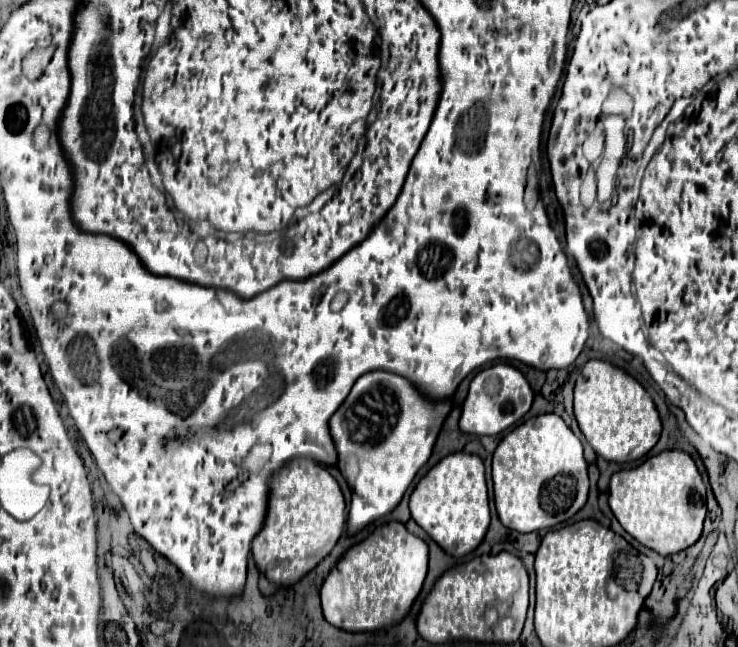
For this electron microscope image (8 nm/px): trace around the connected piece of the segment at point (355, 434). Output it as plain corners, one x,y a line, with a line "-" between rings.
371,371
357,379
351,393
329,421
341,473
345,475
347,463
357,463
357,475
351,481
353,495
347,535
359,533
399,505
417,471
431,457
433,443
449,409
449,401
427,401
407,379
389,371

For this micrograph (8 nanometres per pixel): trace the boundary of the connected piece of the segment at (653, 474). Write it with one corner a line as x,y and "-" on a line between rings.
663,451
635,469
617,471
609,485
609,507
621,527
641,545
667,557
691,547
703,531
707,513
705,485
685,451

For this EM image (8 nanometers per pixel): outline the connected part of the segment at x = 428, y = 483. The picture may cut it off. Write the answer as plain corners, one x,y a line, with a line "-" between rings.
467,453
447,455
417,483
409,499
409,509
417,525
421,525
447,555
463,557
471,553
483,541
489,527
489,497
483,461

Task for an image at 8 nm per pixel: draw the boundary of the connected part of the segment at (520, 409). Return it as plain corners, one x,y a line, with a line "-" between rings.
503,363
481,369
469,385
469,393
463,403
459,419
459,429
461,433
471,435
497,435
507,427
511,427
513,423
517,423
529,411
531,403
533,403
533,391
527,379
521,375
521,371

